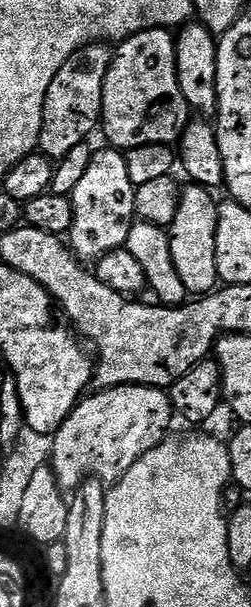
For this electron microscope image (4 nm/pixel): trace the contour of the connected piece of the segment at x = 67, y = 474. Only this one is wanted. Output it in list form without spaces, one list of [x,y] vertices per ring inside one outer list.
[[[125,385],[124,387],[108,387],[88,394],[79,400],[79,404],[69,413],[69,417],[60,425],[54,433],[53,449],[49,466],[55,475],[59,486],[64,492],[74,492],[87,478],[101,479],[104,484],[114,485],[120,477],[129,473],[133,465],[145,453],[149,453],[154,447],[159,446],[168,438],[173,420],[173,408],[171,396],[162,387],[142,387],[141,385]]]

